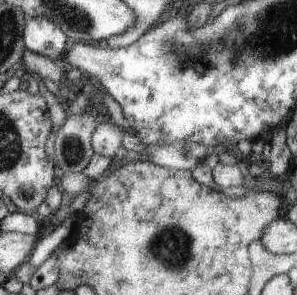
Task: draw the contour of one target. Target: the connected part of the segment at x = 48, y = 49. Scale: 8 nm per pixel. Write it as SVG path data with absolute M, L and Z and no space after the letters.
M27 16L23 39L28 49L56 61L71 45L63 27L58 26L48 16Z

